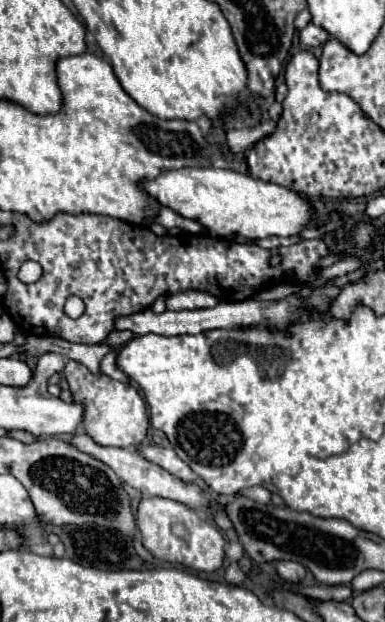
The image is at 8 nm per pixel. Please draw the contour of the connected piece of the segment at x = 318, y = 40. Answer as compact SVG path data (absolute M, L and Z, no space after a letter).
M308 24L304 30L300 30L300 44L306 48L314 48L314 46L322 46L328 40L328 32L316 24Z

